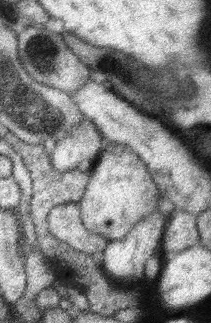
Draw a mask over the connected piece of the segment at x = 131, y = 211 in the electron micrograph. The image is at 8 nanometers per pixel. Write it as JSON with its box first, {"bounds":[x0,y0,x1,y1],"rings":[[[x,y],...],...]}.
{"bounds":[78,141,162,243],"rings":[[[108,141],[104,143],[106,145],[100,149],[98,157],[92,163],[92,175],[88,179],[82,199],[78,201],[78,207],[84,229],[104,237],[110,243],[126,239],[128,233],[138,225],[138,221],[158,211],[158,201],[162,199],[162,195],[152,181],[148,167],[134,151],[128,151],[126,147],[118,147]]]}

